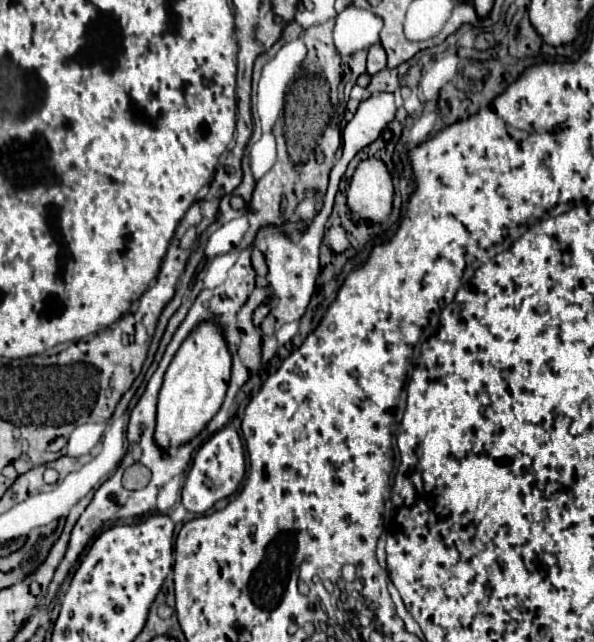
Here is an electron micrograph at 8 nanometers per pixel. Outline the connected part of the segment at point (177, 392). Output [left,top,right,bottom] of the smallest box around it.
[154,322,232,454]

